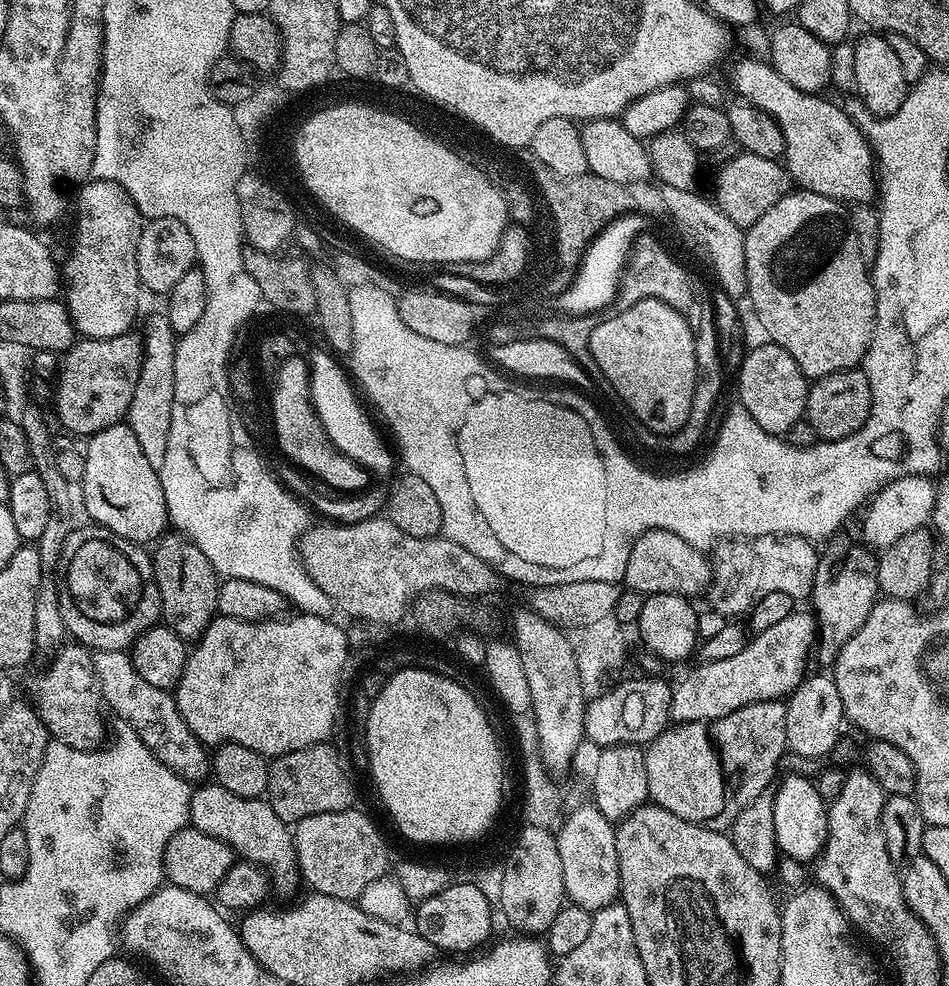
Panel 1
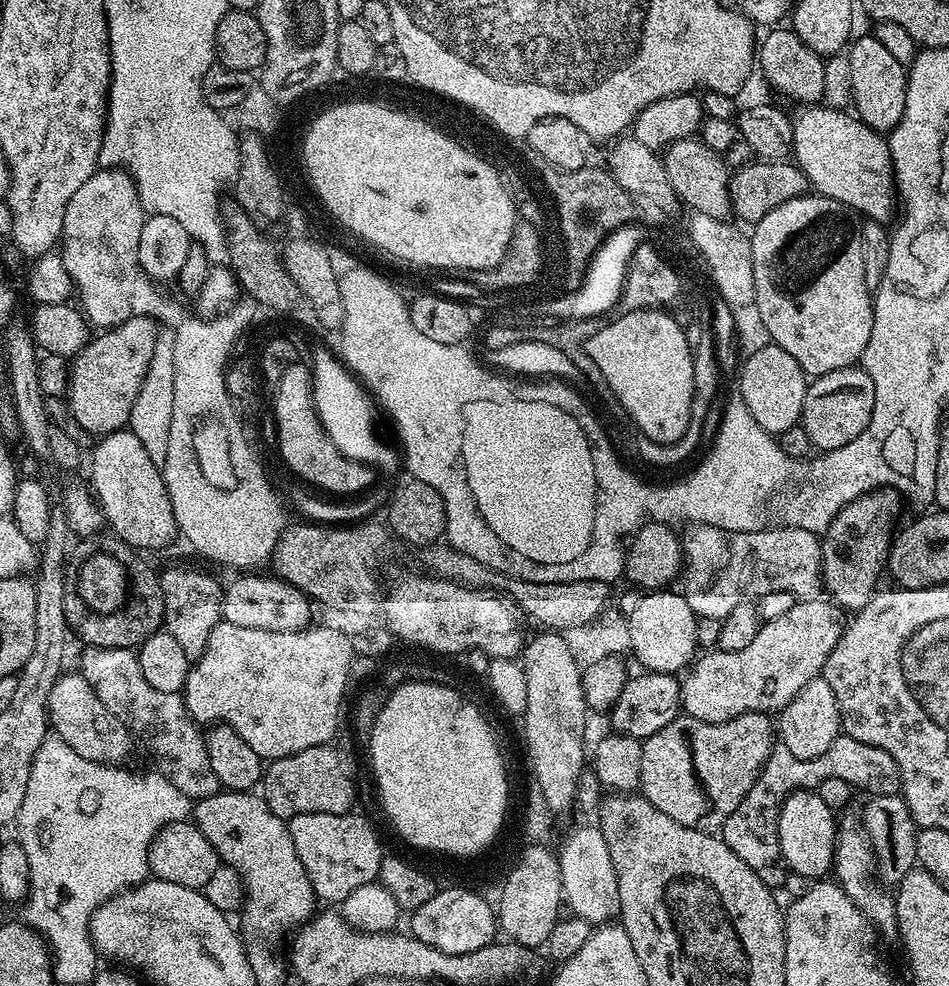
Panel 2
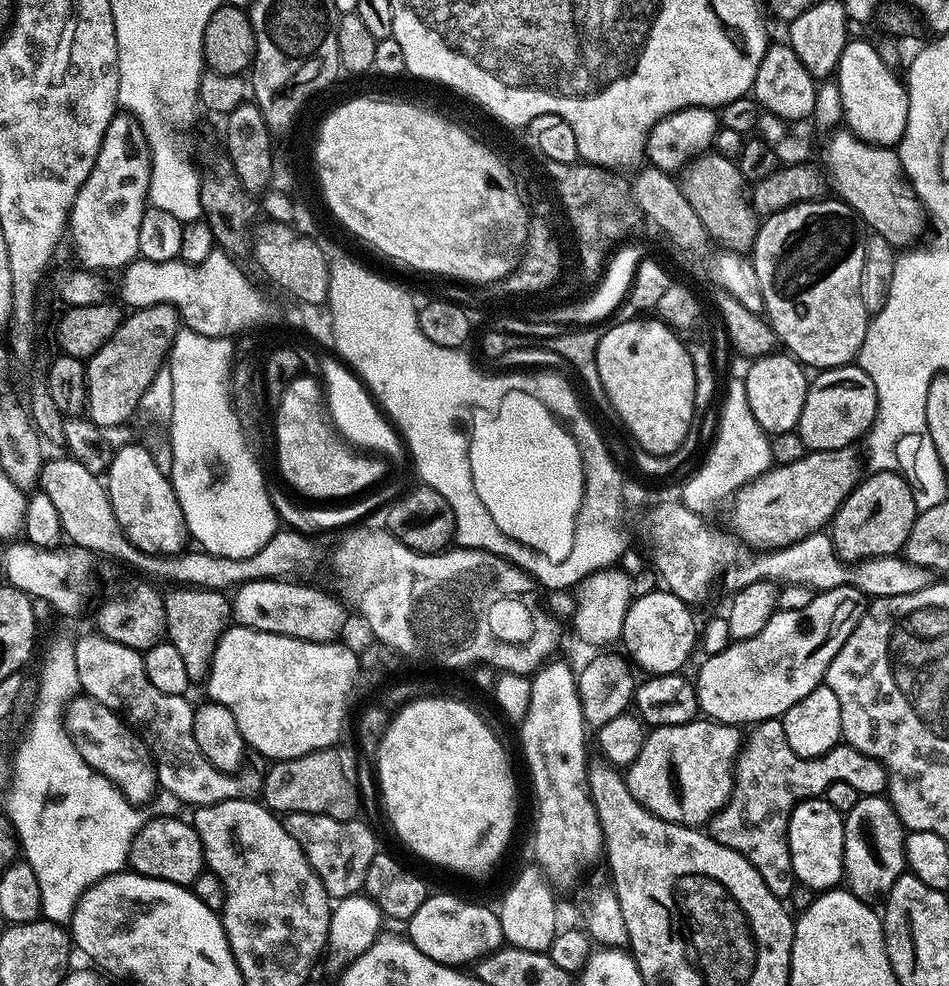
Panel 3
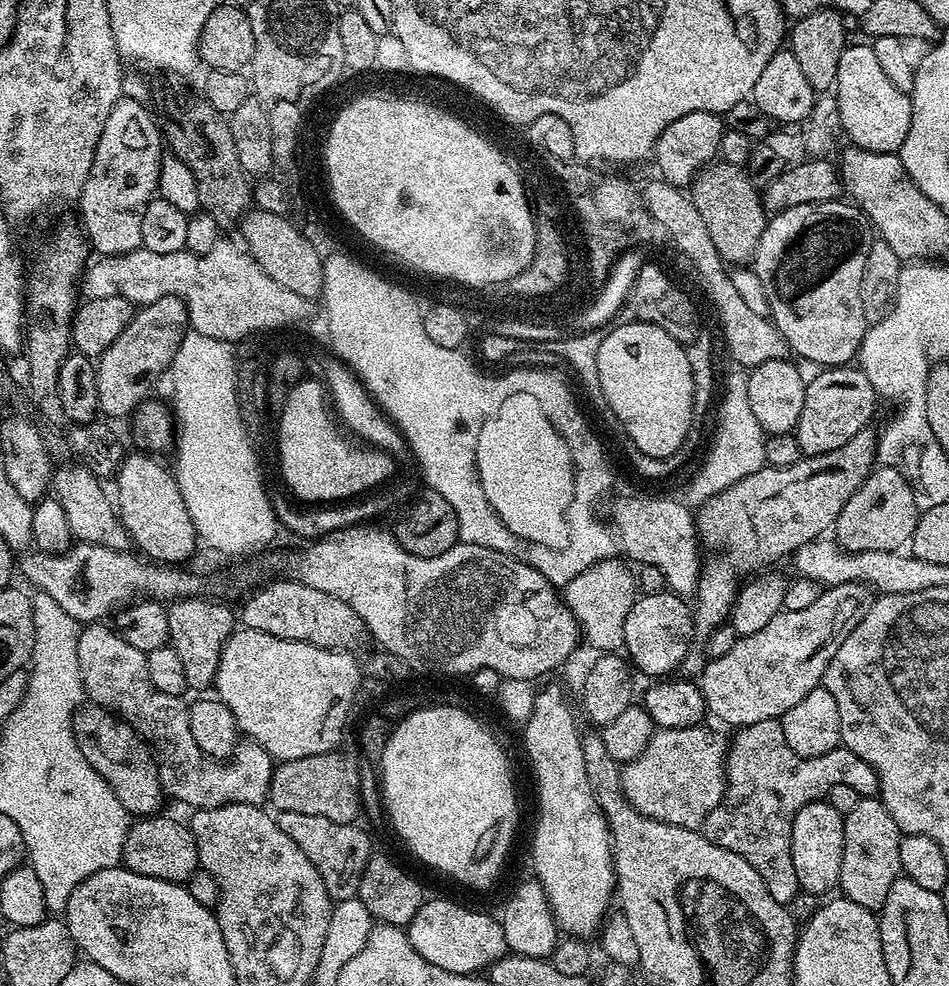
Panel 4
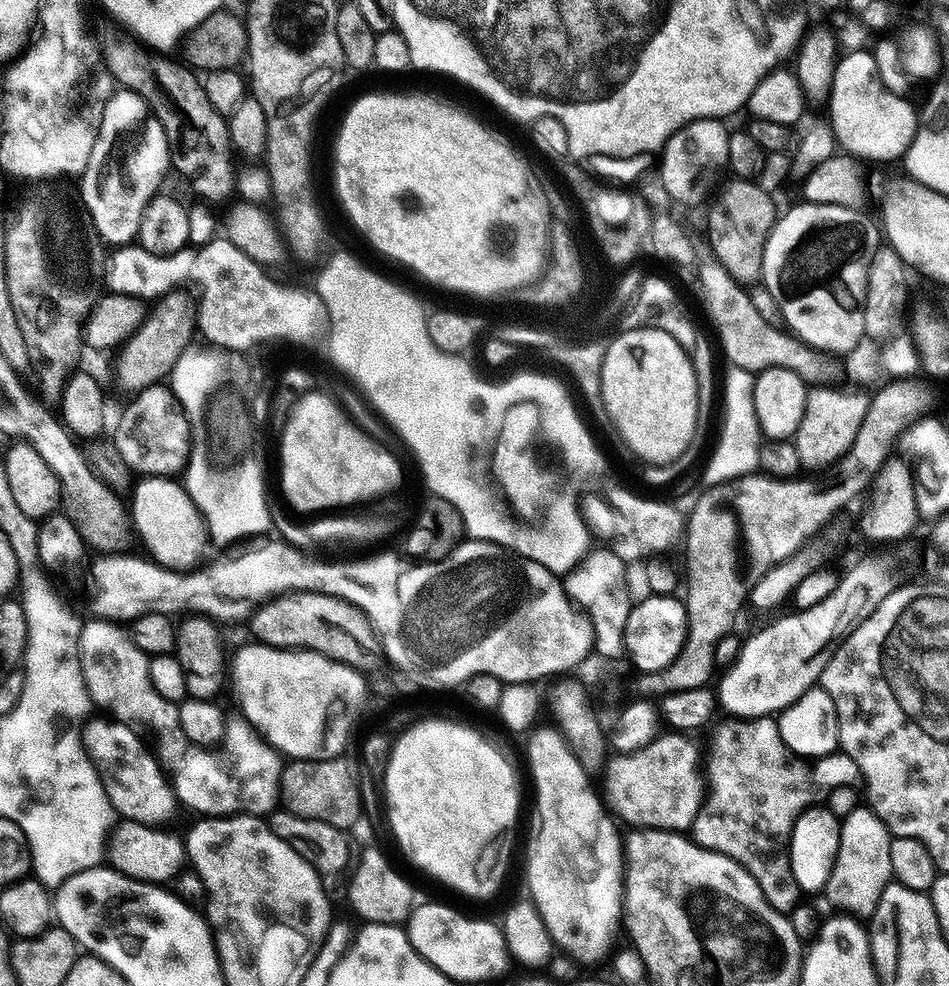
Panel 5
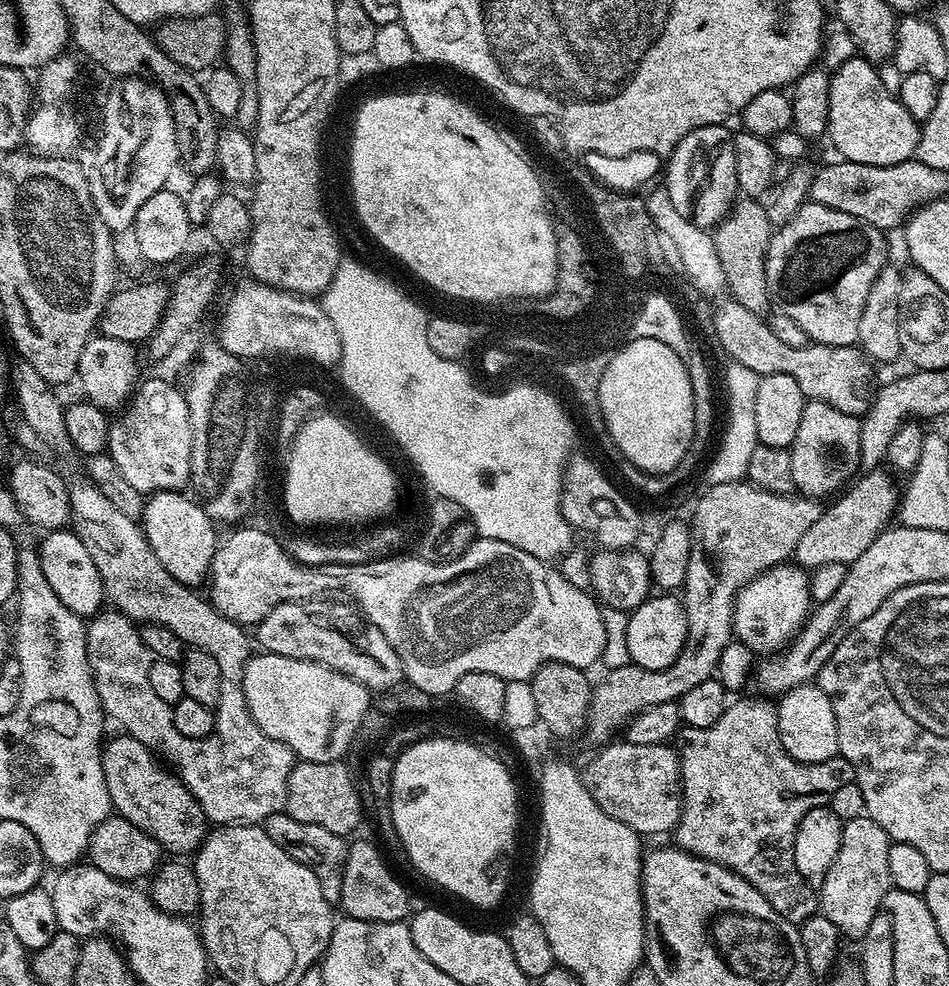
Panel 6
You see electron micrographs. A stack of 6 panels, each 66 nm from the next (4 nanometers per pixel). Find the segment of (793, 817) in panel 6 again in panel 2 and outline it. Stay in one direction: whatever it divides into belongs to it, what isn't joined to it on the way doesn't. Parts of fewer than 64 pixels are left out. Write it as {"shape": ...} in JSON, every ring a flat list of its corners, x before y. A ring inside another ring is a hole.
{"shape":[[841,735,830,742,830,747,818,758,803,760,794,758,786,746,776,742,772,752,766,758,754,786,742,798,738,810,726,818,726,822,718,829,718,835,746,866,750,866,762,878,767,888,779,889,786,875,785,865,780,858,778,842,778,818,786,798,791,792,816,790,826,778,846,778,853,790,865,788,869,797,894,796,900,792,900,771,898,762,886,750,878,750,878,746,870,746,866,742,858,742,858,738]]}

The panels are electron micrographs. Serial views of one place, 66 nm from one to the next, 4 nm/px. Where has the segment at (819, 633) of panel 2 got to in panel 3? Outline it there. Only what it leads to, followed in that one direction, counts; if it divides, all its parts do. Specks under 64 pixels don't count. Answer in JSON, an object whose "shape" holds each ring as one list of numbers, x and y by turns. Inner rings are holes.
{"shape":[[843,584,841,588,825,588,817,591,812,601,802,606,802,610,777,610,754,638,735,641,726,650,722,650,722,654,707,657,703,661,705,664,694,675,700,712,717,724,737,726,755,726,762,720,783,717,784,712,794,706,794,702,806,698,810,690,824,683,824,675,830,662,834,662,834,654,842,650,846,638,850,638,854,626,858,626,864,617,865,605,860,604,860,600,862,594,850,584]]}

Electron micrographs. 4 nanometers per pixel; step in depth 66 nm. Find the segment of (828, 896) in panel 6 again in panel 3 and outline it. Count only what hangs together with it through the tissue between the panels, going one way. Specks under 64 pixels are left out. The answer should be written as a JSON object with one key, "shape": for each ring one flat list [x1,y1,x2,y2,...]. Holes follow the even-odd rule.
{"shape":[[883,795,861,796,854,810,844,816,844,874,848,891,869,902,887,897,894,882,906,872,905,835,905,826,891,800]]}

